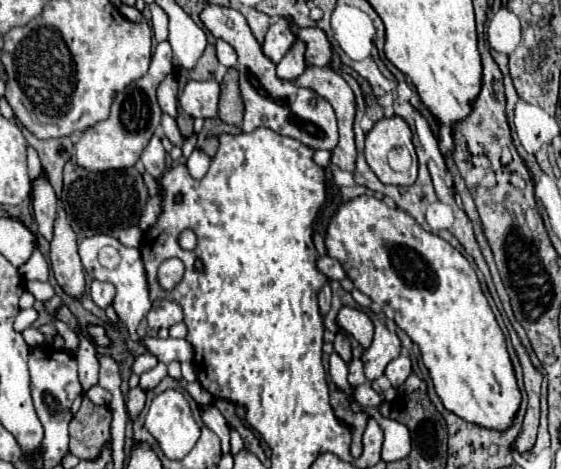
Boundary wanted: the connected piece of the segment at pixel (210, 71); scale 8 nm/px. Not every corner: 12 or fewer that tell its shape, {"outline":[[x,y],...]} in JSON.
{"outline":[[208,33],[208,47],[192,71],[178,75],[180,85],[188,79],[212,79],[218,59],[214,53],[216,39]]}

